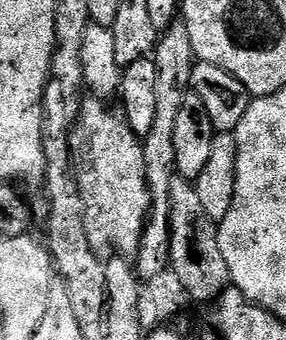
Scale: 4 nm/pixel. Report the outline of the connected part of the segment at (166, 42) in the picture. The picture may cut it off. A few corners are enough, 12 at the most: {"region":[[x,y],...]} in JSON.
{"region":[[182,20],[163,31],[154,128],[143,138],[152,207],[134,255],[147,280],[170,263],[174,127],[198,61]]}

